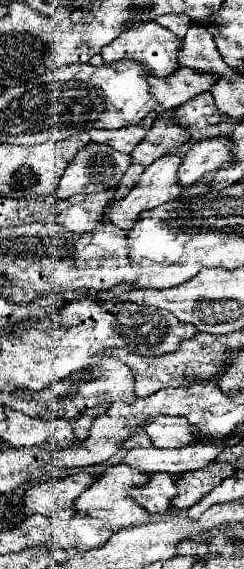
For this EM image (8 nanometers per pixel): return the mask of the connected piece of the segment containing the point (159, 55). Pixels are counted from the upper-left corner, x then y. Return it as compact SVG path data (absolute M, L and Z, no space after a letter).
M145 22L145 24L133 24L133 28L129 28L129 32L121 34L119 38L115 38L111 44L107 44L101 50L101 56L105 62L119 62L119 60L137 60L139 64L145 66L145 70L151 76L169 76L175 70L179 70L179 50L181 50L183 38L175 36L169 28L157 24L157 22Z

